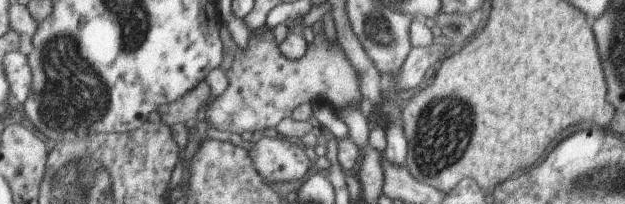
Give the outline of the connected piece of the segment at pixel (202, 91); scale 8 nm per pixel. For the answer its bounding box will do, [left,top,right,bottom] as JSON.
[158,80,216,126]

